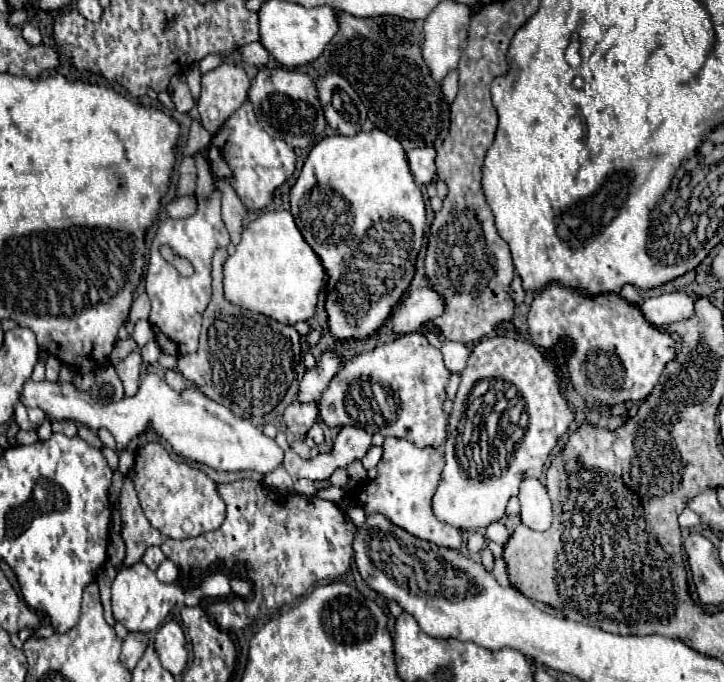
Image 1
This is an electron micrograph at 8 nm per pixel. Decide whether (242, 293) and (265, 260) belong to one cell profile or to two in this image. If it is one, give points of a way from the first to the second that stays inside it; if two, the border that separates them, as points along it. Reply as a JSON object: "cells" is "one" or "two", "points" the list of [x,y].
{"cells":"one","points":[[259,279]]}

